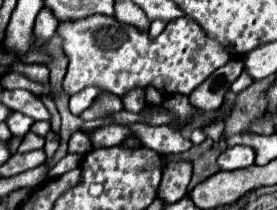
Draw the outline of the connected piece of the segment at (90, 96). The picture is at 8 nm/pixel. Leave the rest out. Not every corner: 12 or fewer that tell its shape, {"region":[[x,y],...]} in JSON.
{"region":[[89,87],[71,95],[69,111],[79,115],[99,99],[105,89]]}

